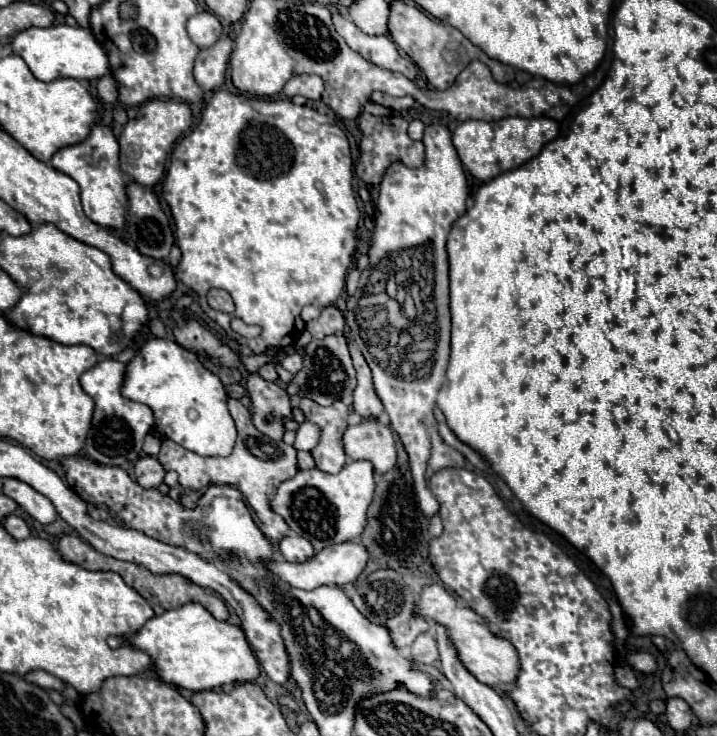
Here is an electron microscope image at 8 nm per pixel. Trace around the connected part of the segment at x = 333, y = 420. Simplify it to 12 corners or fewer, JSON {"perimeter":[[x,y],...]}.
{"perimeter":[[300,395],[292,405],[322,429],[312,449],[316,467],[338,473],[348,459],[342,435],[348,407],[322,407]]}

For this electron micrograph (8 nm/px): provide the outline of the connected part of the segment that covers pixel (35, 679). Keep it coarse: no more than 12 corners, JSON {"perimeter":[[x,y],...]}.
{"perimeter":[[40,671],[26,673],[24,679],[44,689],[62,691],[58,677]]}

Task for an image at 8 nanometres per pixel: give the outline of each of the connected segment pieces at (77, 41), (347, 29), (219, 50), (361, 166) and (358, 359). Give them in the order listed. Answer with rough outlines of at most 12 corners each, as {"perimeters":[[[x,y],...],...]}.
{"perimeters":[[[30,27],[10,41],[40,81],[100,79],[90,29]],[[334,13],[334,27],[366,61],[412,81],[418,67],[388,35],[366,35]],[[232,41],[202,49],[194,79],[204,91],[224,85]],[[360,115],[356,175],[378,187],[390,163],[418,167],[422,141],[408,121]],[[350,341],[356,367],[354,409],[360,417],[380,417],[384,405],[374,391],[372,371]]]}

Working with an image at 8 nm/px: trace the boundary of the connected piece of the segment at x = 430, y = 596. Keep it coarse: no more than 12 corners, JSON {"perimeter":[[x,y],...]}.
{"perimeter":[[444,585],[420,591],[416,613],[442,623],[466,669],[512,685],[514,645]]}

